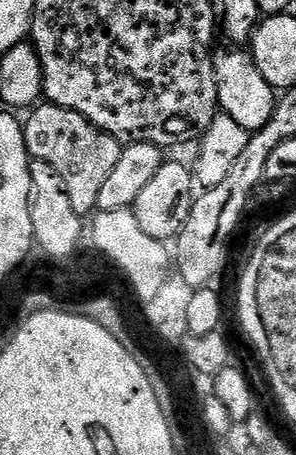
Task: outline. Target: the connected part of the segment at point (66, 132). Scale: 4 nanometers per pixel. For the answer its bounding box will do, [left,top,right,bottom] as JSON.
[22,101,122,217]

